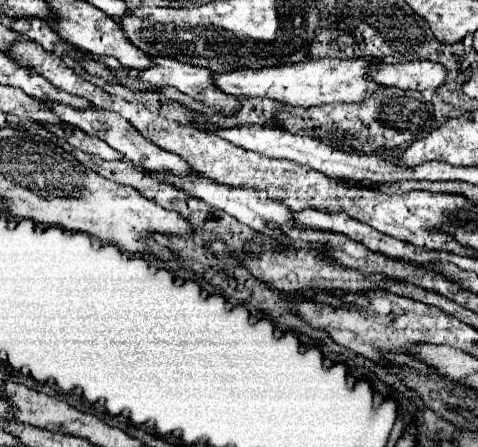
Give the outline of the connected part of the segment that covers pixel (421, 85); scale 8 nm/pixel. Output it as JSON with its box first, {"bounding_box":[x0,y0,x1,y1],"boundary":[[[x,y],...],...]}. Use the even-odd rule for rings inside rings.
{"bounding_box":[371,60,447,90],"boundary":[[[429,60],[381,64],[371,68],[371,78],[383,86],[395,86],[401,90],[437,90],[447,82],[447,68]]]}

